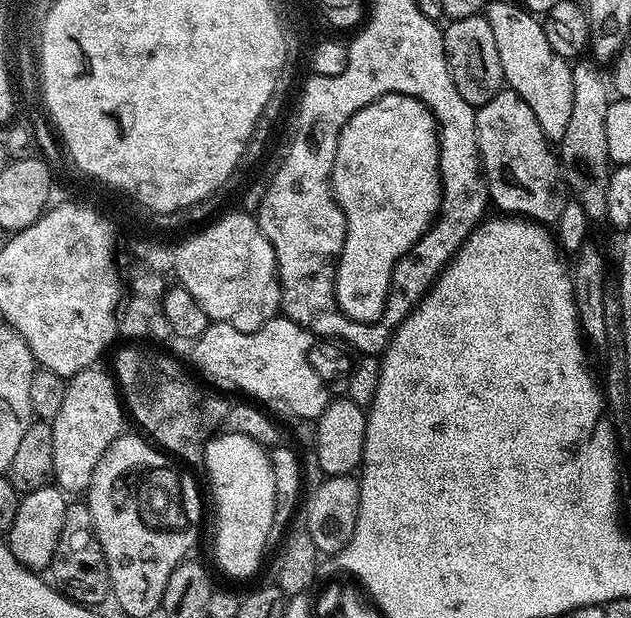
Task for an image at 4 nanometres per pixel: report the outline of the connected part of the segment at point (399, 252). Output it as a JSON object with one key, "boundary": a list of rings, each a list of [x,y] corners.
{"boundary":[[[388,93],[359,109],[345,123],[336,144],[332,193],[344,217],[343,251],[336,267],[336,303],[352,321],[372,324],[384,316],[396,263],[428,232],[443,201],[439,130],[432,112],[416,97],[401,93]]]}

